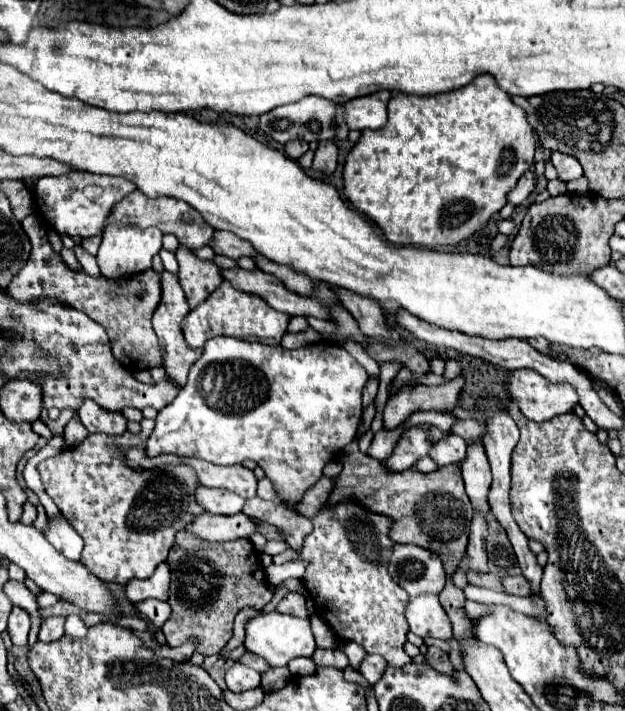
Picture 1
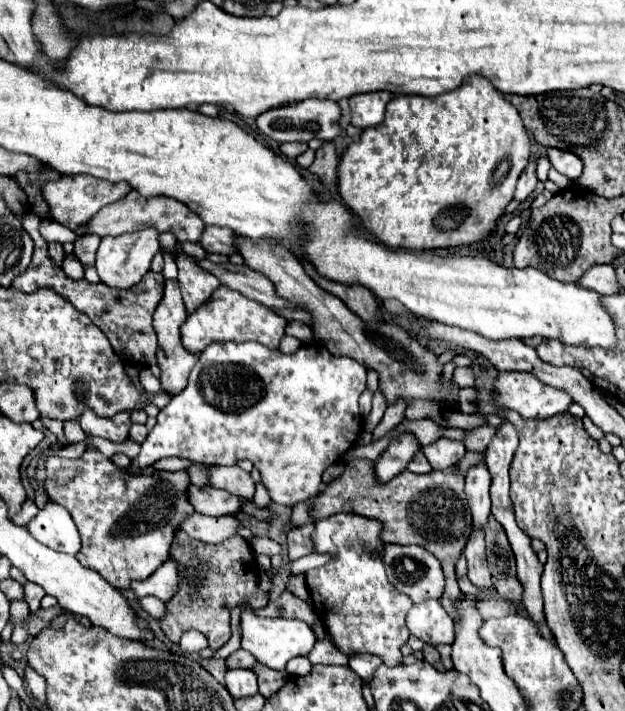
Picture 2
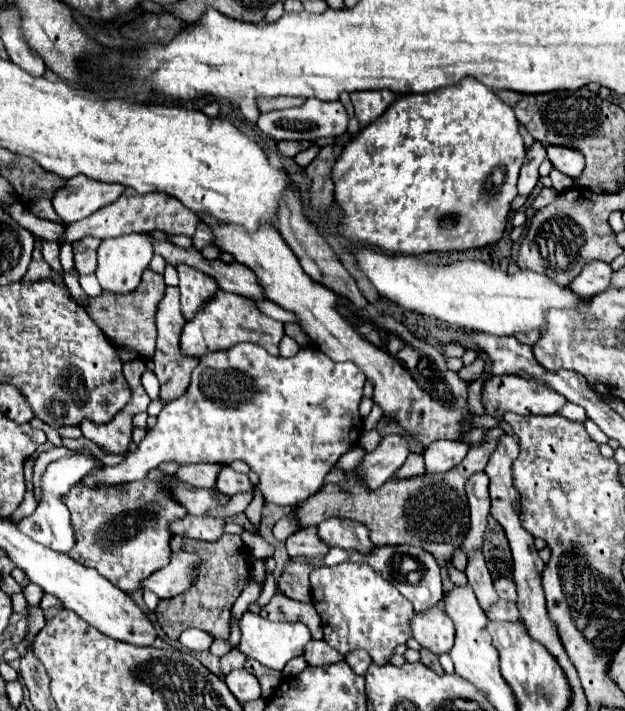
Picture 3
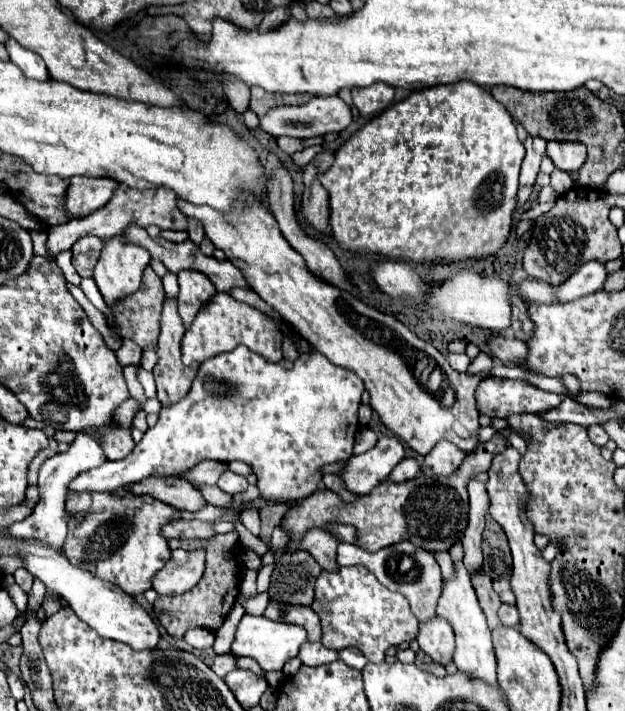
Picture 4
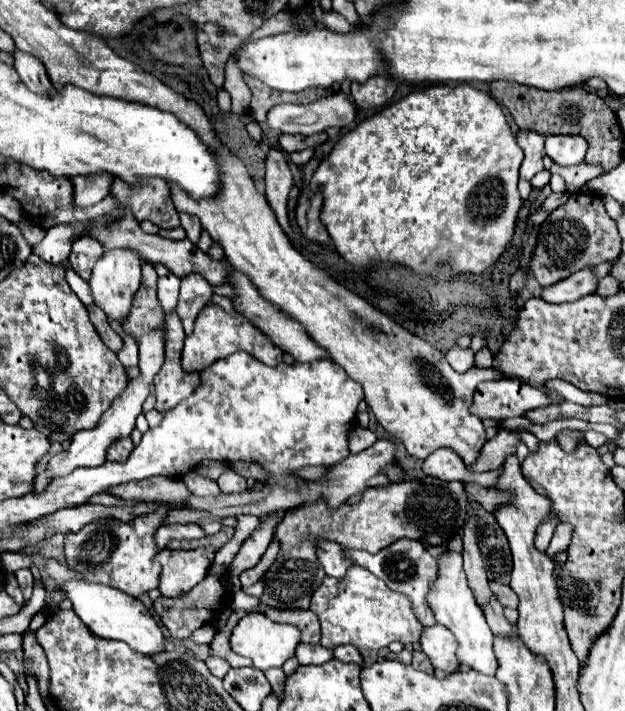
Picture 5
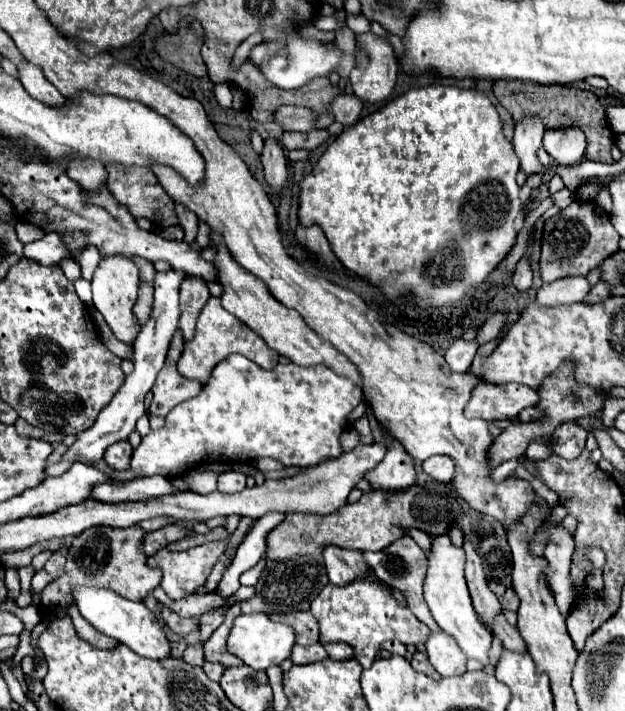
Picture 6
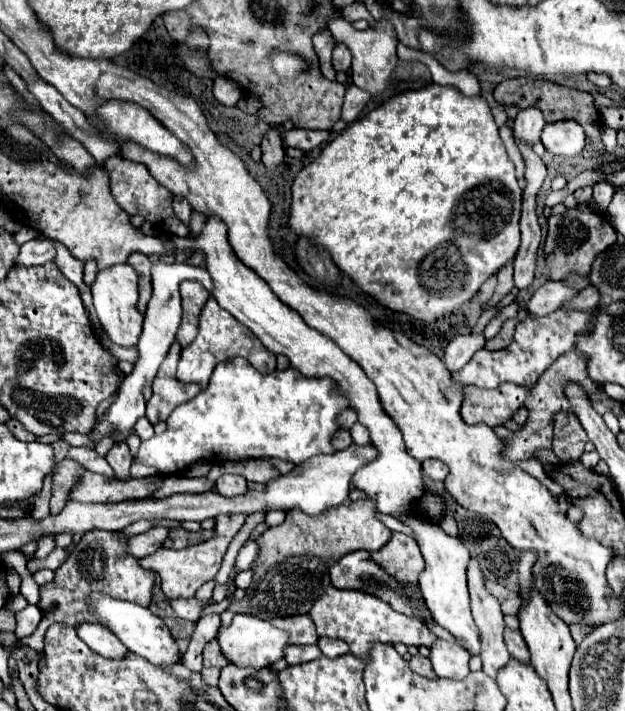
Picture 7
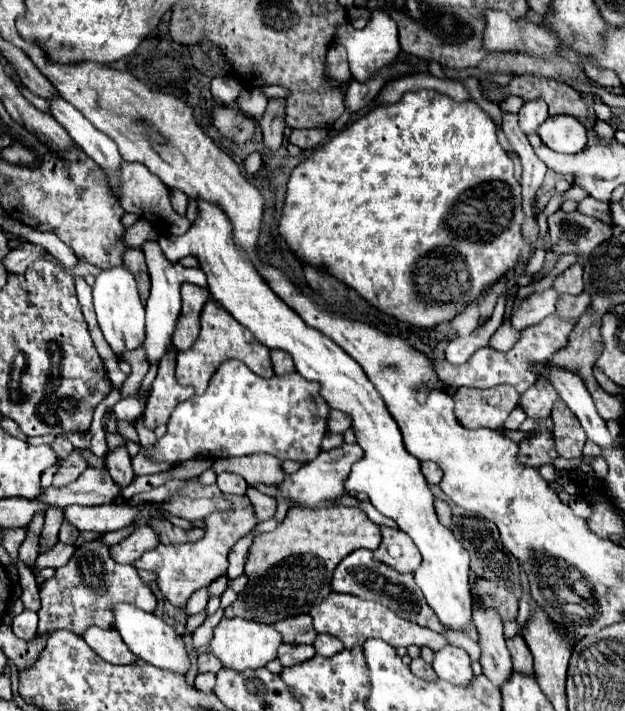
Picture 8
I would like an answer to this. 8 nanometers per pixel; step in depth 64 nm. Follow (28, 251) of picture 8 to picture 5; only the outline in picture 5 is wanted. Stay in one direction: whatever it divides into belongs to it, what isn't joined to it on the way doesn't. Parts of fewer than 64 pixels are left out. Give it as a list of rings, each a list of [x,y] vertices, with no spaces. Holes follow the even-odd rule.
[[[58,224],[46,230],[46,236],[40,244],[32,246],[32,254],[40,256],[48,264],[62,264],[70,254],[70,244],[82,236],[84,224]]]

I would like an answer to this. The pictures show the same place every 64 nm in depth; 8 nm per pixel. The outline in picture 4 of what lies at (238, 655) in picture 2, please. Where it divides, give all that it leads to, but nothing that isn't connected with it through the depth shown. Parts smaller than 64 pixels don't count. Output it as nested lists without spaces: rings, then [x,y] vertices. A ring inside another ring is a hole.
[[[222,654],[222,656],[216,656],[216,658],[214,658],[214,662],[212,662],[210,668],[212,668],[220,678],[224,678],[230,670],[236,668],[236,660],[234,660],[234,656],[230,656],[230,654]]]

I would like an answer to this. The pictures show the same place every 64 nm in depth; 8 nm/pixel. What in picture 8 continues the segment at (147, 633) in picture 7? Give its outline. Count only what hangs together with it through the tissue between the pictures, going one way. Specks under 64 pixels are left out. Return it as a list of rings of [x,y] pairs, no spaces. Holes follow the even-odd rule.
[[[118,604],[114,608],[114,618],[116,618],[116,630],[120,632],[122,640],[140,660],[176,674],[186,674],[190,670],[190,656],[186,652],[182,636],[164,620],[160,620],[156,614],[148,614],[132,604]]]

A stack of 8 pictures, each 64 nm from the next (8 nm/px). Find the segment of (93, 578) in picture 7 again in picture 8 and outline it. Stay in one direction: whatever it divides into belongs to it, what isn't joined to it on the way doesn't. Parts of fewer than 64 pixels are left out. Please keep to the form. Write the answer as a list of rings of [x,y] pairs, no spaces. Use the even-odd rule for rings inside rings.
[[[98,540],[76,548],[68,564],[58,568],[54,578],[44,582],[40,596],[42,596],[42,608],[38,610],[38,618],[40,618],[38,634],[46,634],[48,630],[66,628],[82,636],[90,626],[112,628],[114,626],[112,608],[120,602],[134,604],[146,612],[156,610],[156,596],[138,578],[136,568],[130,564],[116,564],[110,558],[108,548],[100,544]]]

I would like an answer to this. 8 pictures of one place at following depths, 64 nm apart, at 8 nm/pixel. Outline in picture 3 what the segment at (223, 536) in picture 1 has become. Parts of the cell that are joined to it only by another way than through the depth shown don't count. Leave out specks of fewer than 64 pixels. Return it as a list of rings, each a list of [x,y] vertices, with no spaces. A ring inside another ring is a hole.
[[[184,516],[184,520],[176,520],[170,524],[170,534],[176,536],[188,536],[188,538],[196,538],[196,540],[218,540],[218,536],[222,536],[222,528],[224,528],[224,520],[220,518],[208,518],[208,516]]]

